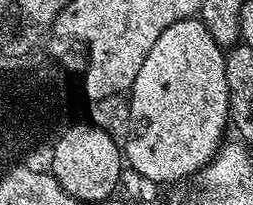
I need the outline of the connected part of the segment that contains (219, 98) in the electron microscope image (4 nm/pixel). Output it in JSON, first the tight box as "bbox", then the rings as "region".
{"bbox":[128,16,230,184],"region":[[[195,16],[193,18],[185,18],[184,20],[180,20],[176,24],[172,24],[168,28],[164,28],[164,32],[160,32],[160,41],[162,42],[162,44],[164,44],[164,46],[166,46],[166,48],[168,48],[168,50],[172,50],[172,54],[176,54],[176,72],[174,72],[174,74],[176,74],[176,82],[174,82],[174,80],[166,80],[166,84],[176,84],[176,88],[158,88],[158,90],[154,90],[154,88],[152,88],[152,92],[164,92],[164,90],[166,90],[166,92],[176,92],[176,100],[152,100],[152,152],[140,152],[140,158],[134,158],[131,160],[131,162],[128,163],[128,166],[130,168],[135,169],[136,172],[140,172],[141,176],[146,177],[147,180],[153,184],[159,184],[159,182],[178,182],[181,180],[181,178],[191,177],[190,179],[193,179],[195,175],[201,172],[206,167],[206,165],[210,163],[215,154],[218,153],[220,149],[220,143],[223,141],[222,133],[225,132],[226,126],[228,130],[228,123],[230,122],[230,101],[228,100],[228,80],[226,79],[226,55],[224,53],[223,47],[218,46],[216,44],[216,40],[212,40],[212,36],[208,32],[208,28],[206,27],[206,25],[202,23],[201,17]]]}

